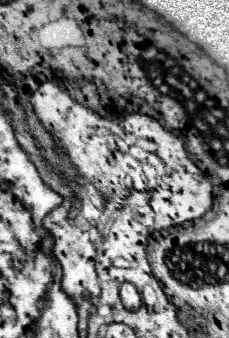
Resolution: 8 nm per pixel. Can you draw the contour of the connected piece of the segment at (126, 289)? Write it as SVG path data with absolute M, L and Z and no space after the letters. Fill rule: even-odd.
M122 283L122 287L120 287L120 299L122 299L124 307L130 309L130 311L134 311L134 309L138 309L138 307L142 305L140 293L138 293L136 287L130 285L130 283Z

